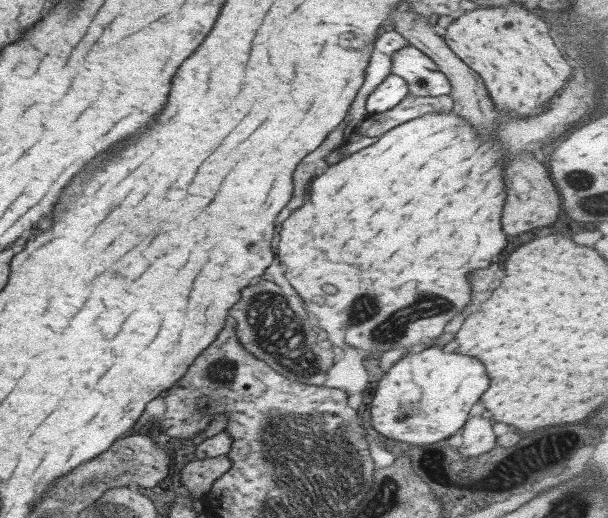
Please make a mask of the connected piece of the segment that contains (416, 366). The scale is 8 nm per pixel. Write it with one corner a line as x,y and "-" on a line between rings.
431,346
401,358
377,383
369,404
373,430
396,442
423,446
449,438
462,428
471,406
489,386
489,378
477,360

